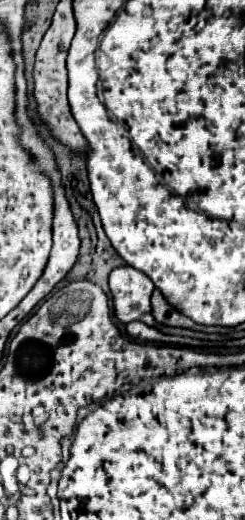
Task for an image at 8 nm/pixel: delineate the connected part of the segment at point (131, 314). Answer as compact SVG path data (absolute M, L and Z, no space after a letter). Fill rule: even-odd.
M131 266L113 268L109 274L109 290L113 298L115 316L123 324L141 320L147 326L159 328L159 324L151 316L151 306L149 306L149 296L153 288L155 288L153 282L143 272Z

